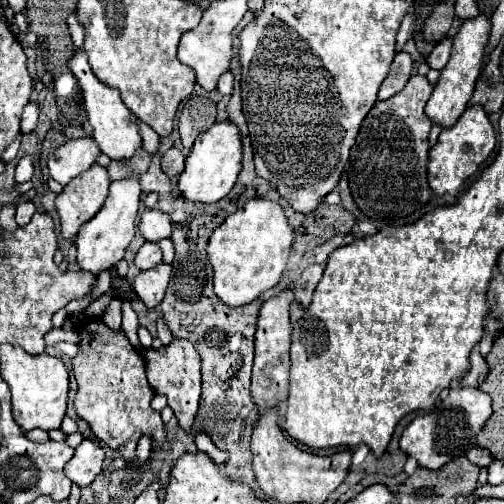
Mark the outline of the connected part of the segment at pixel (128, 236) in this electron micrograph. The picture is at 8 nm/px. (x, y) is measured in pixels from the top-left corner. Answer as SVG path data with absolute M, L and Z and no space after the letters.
M125 178L119 182L111 182L109 196L103 208L89 222L85 222L75 236L77 264L81 266L81 270L89 270L95 278L101 272L113 270L117 266L117 262L123 258L129 242L135 236L135 218L141 200L141 188L137 180L139 178Z

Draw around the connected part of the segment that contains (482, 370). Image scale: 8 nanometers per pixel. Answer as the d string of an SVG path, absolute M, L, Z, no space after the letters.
M475 348L471 352L471 366L467 370L467 374L459 380L459 386L479 386L489 374L489 366L485 362L485 358L479 354L479 350Z

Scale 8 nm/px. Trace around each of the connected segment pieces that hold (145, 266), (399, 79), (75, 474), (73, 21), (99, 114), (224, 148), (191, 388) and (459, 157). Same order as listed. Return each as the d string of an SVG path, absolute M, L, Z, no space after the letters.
M145 242L135 258L135 264L139 270L149 270L161 262L161 248L155 242Z
M399 52L391 64L391 70L389 70L389 76L383 80L381 84L381 90L379 90L379 100L387 100L391 98L393 94L397 94L405 84L407 80L411 78L411 70L413 70L413 60L407 52Z
M85 438L81 442L81 446L75 450L75 456L67 462L67 476L71 476L71 480L79 486L89 486L99 474L101 474L101 466L103 466L103 460L105 460L105 450Z
M71 14L69 20L67 20L67 24L69 24L69 32L71 32L71 38L73 38L73 44L77 48L81 48L83 46L83 26L77 20L77 14Z
M75 52L75 56L69 60L69 68L73 70L75 78L79 80L79 86L83 88L83 100L85 100L85 110L89 116L89 124L93 126L93 140L99 144L99 150L107 154L115 162L123 162L135 156L135 152L141 148L143 140L137 128L137 118L127 106L123 104L119 90L109 88L103 82L97 80L97 76L91 72L87 64L87 56L83 52Z
M215 122L207 132L203 132L195 144L191 154L185 160L185 170L179 176L179 192L183 198L193 200L193 202L219 202L229 194L233 188L239 170L241 170L241 132L239 128L229 122Z
M173 340L169 346L161 346L159 350L147 348L143 352L143 358L145 358L147 380L149 380L151 388L157 394L165 394L169 398L169 406L175 412L179 426L183 430L189 430L195 420L199 396L201 396L201 372L199 372L201 358L199 358L197 350L187 340Z
M475 104L463 112L463 116L457 120L453 128L441 130L437 144L429 152L429 184L435 194L449 194L457 198L463 192L463 184L471 174L477 172L477 168L489 158L489 154L495 148L495 130L489 122L487 112Z

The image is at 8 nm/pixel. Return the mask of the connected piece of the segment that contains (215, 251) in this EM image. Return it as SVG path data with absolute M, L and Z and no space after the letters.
M267 198L247 200L245 206L215 228L209 238L207 256L215 274L215 294L227 306L245 306L259 298L265 290L279 282L287 266L293 240L293 228L277 202Z

